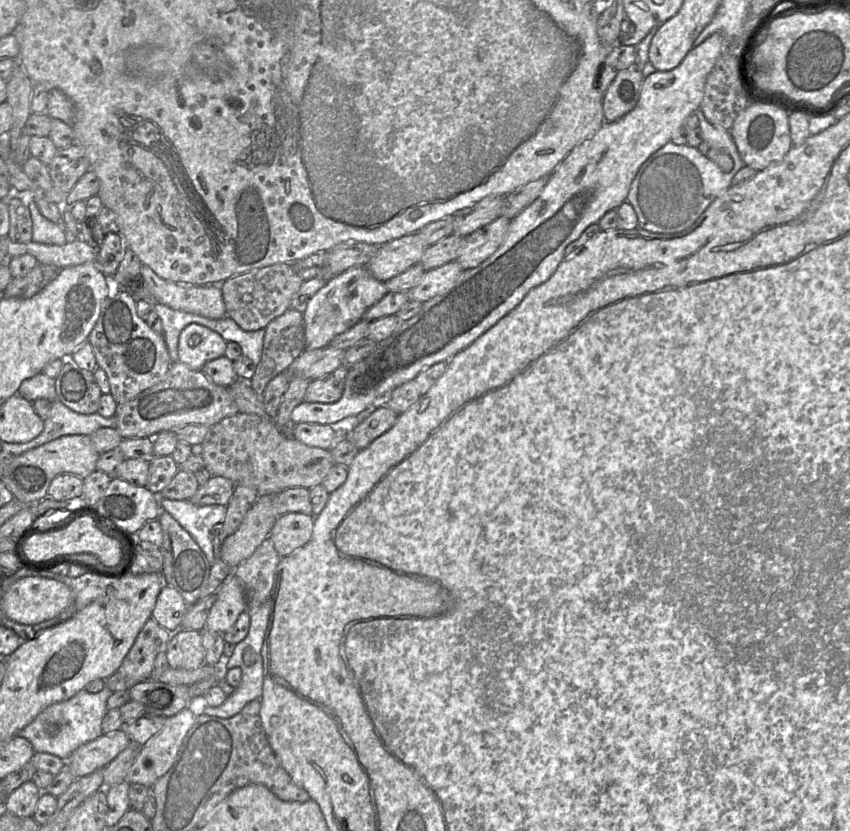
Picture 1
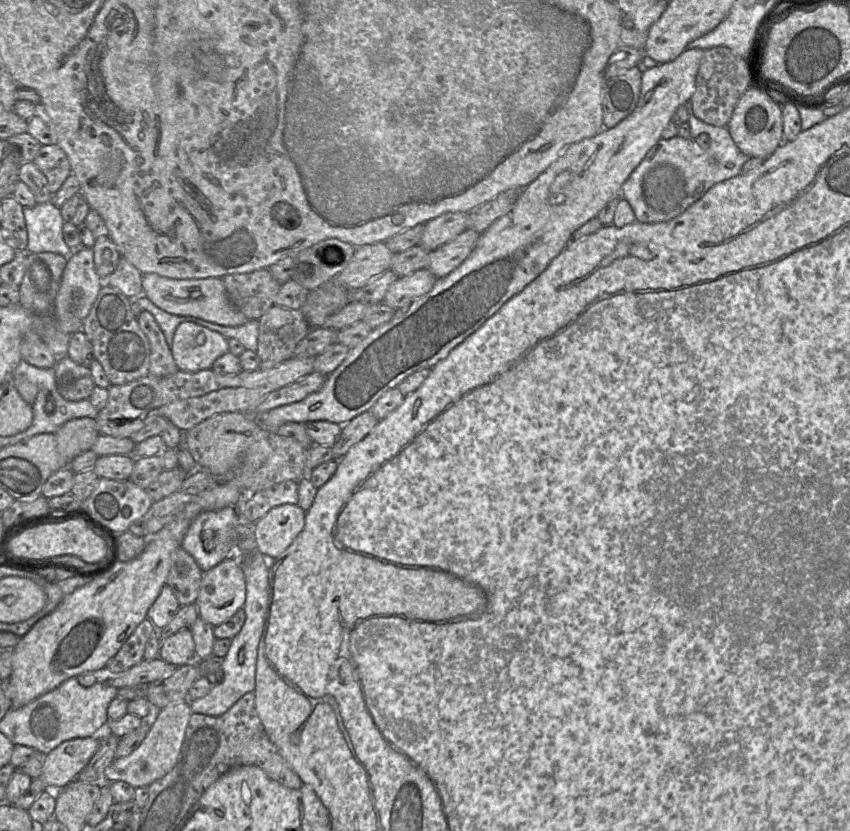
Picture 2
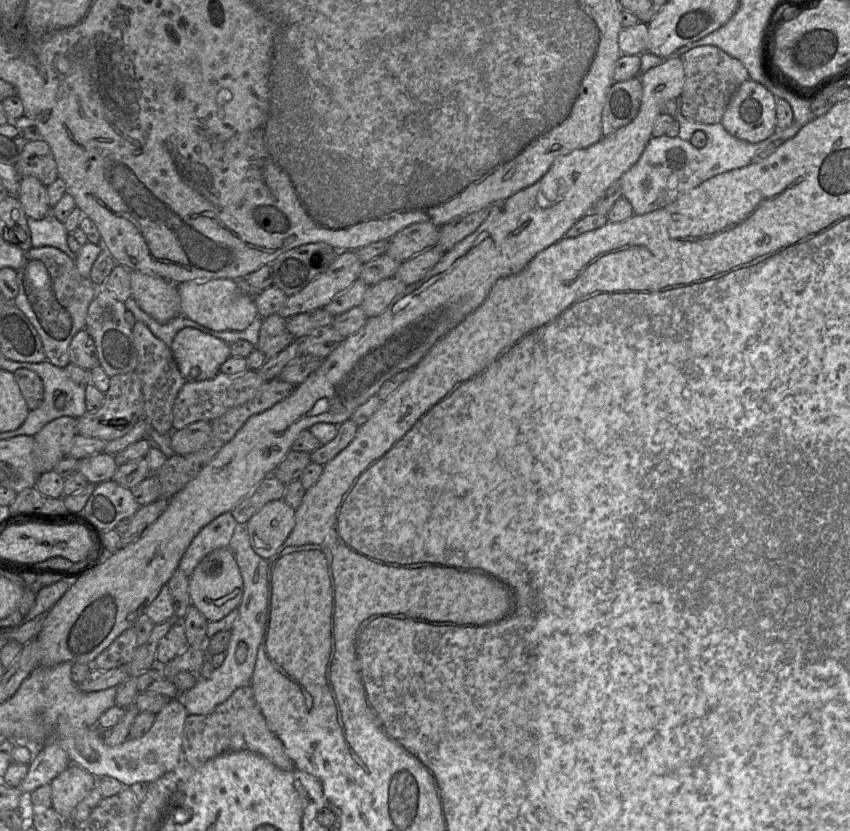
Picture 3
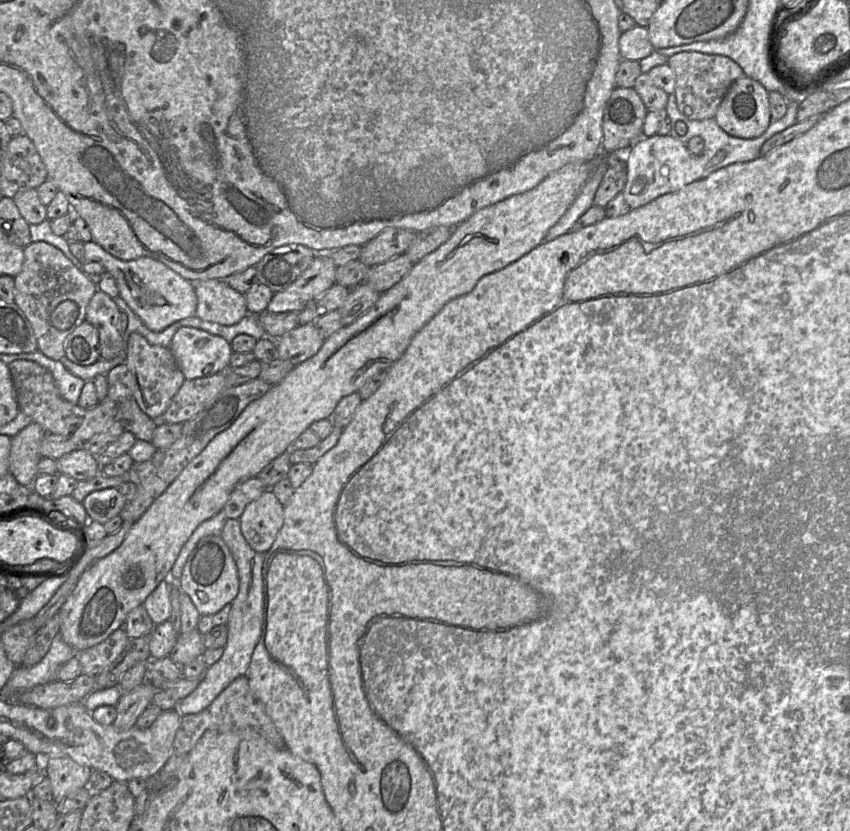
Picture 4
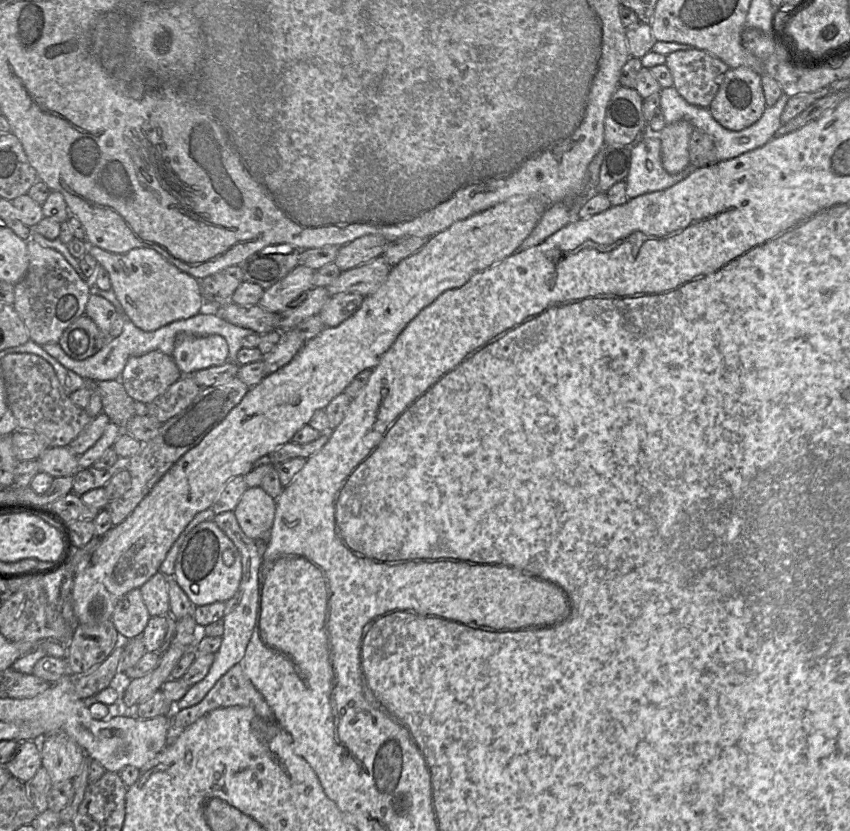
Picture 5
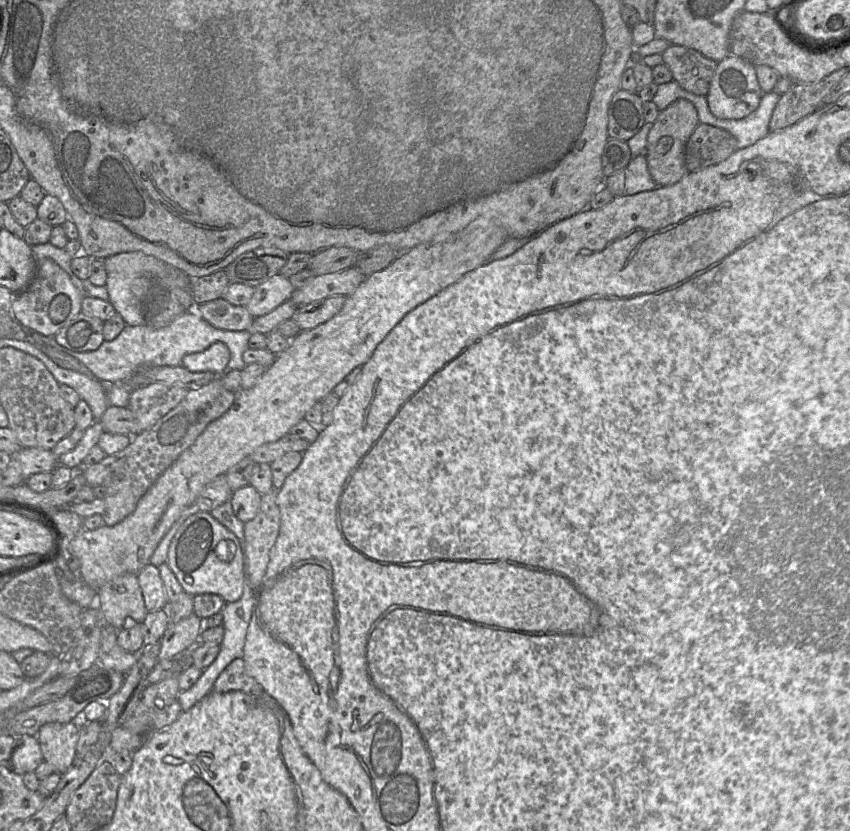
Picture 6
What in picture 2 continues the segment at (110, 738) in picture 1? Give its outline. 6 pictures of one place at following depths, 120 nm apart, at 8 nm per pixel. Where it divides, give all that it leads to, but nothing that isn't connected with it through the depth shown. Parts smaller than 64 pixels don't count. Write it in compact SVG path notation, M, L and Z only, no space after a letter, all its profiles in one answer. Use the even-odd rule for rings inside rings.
M97 737L65 741L46 754L39 779L52 791L59 791L85 769L100 745Z

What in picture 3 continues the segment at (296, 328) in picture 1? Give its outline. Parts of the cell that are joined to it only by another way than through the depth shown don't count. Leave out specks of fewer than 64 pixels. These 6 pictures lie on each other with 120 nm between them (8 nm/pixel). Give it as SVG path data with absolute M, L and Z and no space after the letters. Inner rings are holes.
M278 313L263 318L255 349L261 351L266 358L271 358L294 341L294 336L288 331L287 319Z

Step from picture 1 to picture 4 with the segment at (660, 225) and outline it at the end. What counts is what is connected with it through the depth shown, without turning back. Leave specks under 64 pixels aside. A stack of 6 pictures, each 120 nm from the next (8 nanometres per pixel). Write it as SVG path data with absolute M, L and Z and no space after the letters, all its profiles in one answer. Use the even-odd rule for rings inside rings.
M675 94L669 95L665 108L665 118L669 118L671 122L669 135L640 137L625 153L627 181L622 194L626 203L631 210L638 209L663 195L677 192L695 181L704 179L719 169L758 158L762 145L768 139L797 122L798 105L798 97L797 100L788 100L786 114L781 119L771 122L759 137L743 139L728 135L714 118L705 120L686 118L678 110ZM679 121L687 126L684 135L679 135L675 130L676 123ZM695 136L704 140L704 150L700 155L690 153L686 146L686 143Z

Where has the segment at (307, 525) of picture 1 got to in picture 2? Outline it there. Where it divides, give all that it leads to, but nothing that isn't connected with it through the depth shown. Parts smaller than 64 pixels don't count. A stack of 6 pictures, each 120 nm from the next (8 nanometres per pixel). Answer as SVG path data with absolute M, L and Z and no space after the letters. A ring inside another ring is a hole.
M293 504L270 509L252 526L259 551L267 559L279 557L303 530L305 514L298 505Z

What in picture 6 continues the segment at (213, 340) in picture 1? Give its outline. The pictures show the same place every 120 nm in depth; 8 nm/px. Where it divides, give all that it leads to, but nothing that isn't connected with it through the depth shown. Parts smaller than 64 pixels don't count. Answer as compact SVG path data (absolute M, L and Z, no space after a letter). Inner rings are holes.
M217 341L202 352L185 355L181 366L192 372L209 371L218 376L225 372L229 360L230 350L228 346Z

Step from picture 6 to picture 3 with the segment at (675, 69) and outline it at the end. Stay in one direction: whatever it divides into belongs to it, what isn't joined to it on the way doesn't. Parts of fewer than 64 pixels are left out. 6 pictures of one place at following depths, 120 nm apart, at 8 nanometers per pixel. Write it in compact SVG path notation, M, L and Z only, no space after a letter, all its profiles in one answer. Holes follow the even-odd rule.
M700 46L681 57L684 66L684 87L680 95L681 112L687 119L701 124L721 123L724 112L742 83L749 80L743 64L716 46Z

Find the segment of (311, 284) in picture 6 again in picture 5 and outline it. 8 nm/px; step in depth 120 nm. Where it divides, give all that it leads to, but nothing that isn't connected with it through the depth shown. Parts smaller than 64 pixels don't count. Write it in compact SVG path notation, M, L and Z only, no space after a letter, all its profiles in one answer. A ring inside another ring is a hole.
M380 256L341 272L326 288L331 296L340 293L359 293L366 297L385 283L391 268L386 259Z

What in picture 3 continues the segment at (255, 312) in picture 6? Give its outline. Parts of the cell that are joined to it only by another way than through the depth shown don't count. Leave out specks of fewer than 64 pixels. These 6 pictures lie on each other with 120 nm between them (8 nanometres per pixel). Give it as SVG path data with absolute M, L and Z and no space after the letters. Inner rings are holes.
M353 250L338 251L326 271L310 281L298 293L288 296L277 312L285 319L290 316L325 307L336 295L360 279L363 262Z

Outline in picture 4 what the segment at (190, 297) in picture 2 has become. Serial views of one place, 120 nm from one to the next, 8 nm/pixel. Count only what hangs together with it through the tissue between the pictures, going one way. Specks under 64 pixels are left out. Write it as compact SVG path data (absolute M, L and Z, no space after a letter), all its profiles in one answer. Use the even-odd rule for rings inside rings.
M211 279L195 282L194 288L197 296L195 316L202 320L222 325L233 325L248 314L245 294L236 291L224 280Z

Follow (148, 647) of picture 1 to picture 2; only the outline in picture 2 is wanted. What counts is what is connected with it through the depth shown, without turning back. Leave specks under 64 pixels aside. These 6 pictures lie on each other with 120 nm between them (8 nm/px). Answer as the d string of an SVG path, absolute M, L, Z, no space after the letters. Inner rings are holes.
M144 619L129 636L120 650L107 663L105 673L120 673L144 659L146 643L155 630L149 619Z

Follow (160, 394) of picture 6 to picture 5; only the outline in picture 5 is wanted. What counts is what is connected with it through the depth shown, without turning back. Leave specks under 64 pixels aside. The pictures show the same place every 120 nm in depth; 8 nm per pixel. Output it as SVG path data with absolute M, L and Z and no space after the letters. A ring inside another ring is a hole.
M181 376L162 395L147 404L147 415L161 424L186 408L201 391L191 376Z

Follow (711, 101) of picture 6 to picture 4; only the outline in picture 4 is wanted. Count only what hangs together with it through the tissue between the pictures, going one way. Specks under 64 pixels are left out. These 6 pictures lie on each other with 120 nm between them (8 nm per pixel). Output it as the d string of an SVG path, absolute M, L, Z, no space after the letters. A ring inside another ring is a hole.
M744 75L730 86L714 119L730 136L757 138L771 124L768 93L759 82Z

